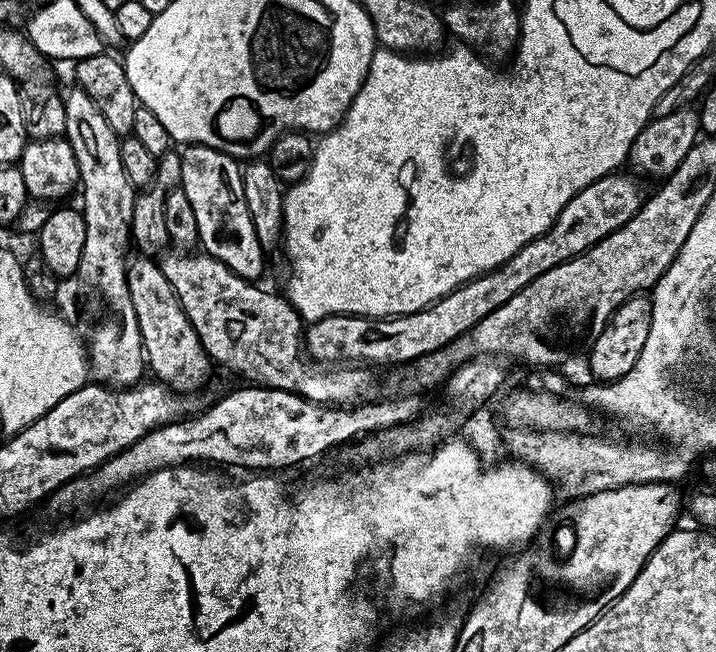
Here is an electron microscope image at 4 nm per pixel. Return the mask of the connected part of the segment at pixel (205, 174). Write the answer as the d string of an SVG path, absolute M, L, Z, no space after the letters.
M190 144L178 159L181 170L179 187L190 198L197 222L199 247L224 263L236 275L249 281L259 281L264 272L265 245L254 230L254 218L250 218L250 206L246 206L246 190L242 190L244 174L241 161L210 146Z

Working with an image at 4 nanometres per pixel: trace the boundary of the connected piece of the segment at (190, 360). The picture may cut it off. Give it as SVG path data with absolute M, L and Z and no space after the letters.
M139 253L129 255L127 285L142 334L145 361L149 371L154 372L153 377L182 394L189 394L188 392L200 387L212 368L212 361L159 263Z

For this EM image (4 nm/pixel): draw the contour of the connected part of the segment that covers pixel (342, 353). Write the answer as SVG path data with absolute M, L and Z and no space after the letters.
M620 175L595 177L584 189L576 192L570 202L564 204L564 209L556 215L556 219L541 236L526 242L526 246L522 246L522 250L518 250L518 254L510 257L502 267L469 279L467 284L455 288L441 300L435 300L421 312L387 318L327 316L311 321L306 328L308 355L329 366L408 366L418 358L444 348L454 342L454 338L466 334L475 324L482 322L486 314L510 302L510 298L514 298L518 290L530 286L534 278L542 278L546 270L554 270L554 266L581 256L586 250L602 242L602 238L626 226L626 222L630 222L630 218L640 212L642 195L640 196L639 186L631 180L631 175Z

